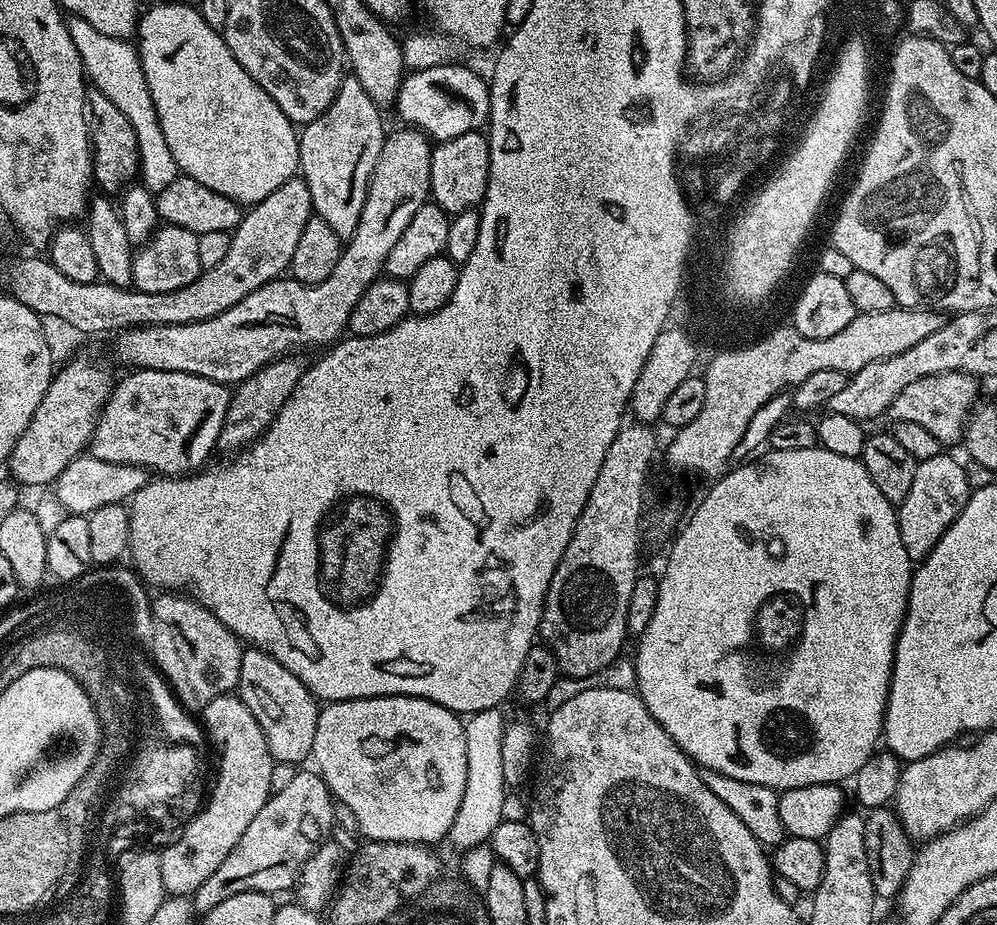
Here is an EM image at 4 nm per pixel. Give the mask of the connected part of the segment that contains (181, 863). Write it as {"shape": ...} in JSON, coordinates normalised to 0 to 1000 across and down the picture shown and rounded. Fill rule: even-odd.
{"shape":[[[237,750],[220,752],[203,766],[203,774],[205,774],[203,786],[212,808],[214,810],[217,808],[221,812],[221,831],[217,835],[217,849],[214,850],[213,857],[211,855],[208,857],[207,868],[180,896],[181,905],[165,921],[159,922],[162,958],[169,969],[192,970],[196,966],[199,958],[203,958],[203,954],[207,954],[207,949],[211,949],[211,945],[215,945],[215,941],[219,941],[219,936],[227,932],[227,923],[231,923],[231,919],[239,915],[239,906],[243,906],[247,893],[255,889],[259,876],[267,871],[270,861],[274,857],[271,850],[271,832],[275,823],[271,815],[271,806],[267,806],[263,785],[259,785],[255,772],[247,768],[247,759],[243,759]]]}

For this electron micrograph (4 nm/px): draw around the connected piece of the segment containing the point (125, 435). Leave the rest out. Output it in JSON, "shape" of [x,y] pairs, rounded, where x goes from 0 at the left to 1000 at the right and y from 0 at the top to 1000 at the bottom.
{"shape":[[[132,400],[115,412],[112,425],[96,457],[87,488],[102,499],[133,502],[160,515],[188,515],[200,510],[210,501],[209,492],[218,488],[217,479],[227,456],[227,443],[233,429],[226,416],[199,404],[187,404],[175,400]]]}

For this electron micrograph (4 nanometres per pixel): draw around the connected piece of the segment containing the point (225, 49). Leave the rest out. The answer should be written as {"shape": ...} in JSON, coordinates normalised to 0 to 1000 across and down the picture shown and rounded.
{"shape":[[[178,2],[156,4],[149,13],[147,10],[138,27],[138,55],[162,145],[184,189],[195,192],[195,197],[203,197],[203,201],[211,201],[211,205],[219,210],[227,210],[227,214],[242,223],[263,218],[267,210],[275,210],[283,197],[298,189],[301,179],[298,135],[287,128],[279,110],[243,76],[235,58],[231,58],[231,50],[227,50],[224,38],[207,28],[207,19],[203,19],[200,8]]]}

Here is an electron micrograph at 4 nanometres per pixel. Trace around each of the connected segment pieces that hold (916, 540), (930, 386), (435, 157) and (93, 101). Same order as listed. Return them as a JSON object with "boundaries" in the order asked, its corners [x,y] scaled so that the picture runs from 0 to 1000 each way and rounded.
{"boundaries":[[[[944,491],[920,501],[913,534],[909,534],[899,555],[899,563],[905,577],[905,590],[909,590],[909,599],[916,608],[926,605],[945,582],[945,577],[949,577],[961,556],[965,556],[972,535],[971,515],[957,494]]],[[[946,402],[945,404],[933,404],[929,409],[921,409],[921,413],[913,413],[901,430],[897,430],[893,442],[896,455],[908,454],[918,456],[933,465],[943,476],[944,481],[951,482],[964,475],[967,463],[971,459],[971,452],[975,449],[975,442],[981,436],[983,419],[980,408],[968,402]]],[[[484,142],[459,145],[459,149],[440,152],[431,171],[431,216],[444,229],[456,231],[472,225],[480,226],[485,219],[491,188],[491,162]]],[[[89,94],[84,102],[84,123],[88,128],[88,155],[92,161],[92,194],[95,202],[104,210],[123,209],[129,199],[137,194],[140,185],[138,171],[138,149],[134,149],[134,136],[102,102],[102,97]]]]}

